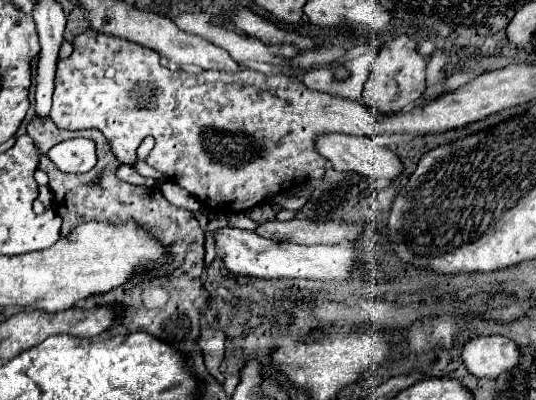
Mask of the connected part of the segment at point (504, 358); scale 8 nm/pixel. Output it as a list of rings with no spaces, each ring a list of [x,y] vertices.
[[[479,335],[463,347],[463,363],[477,379],[497,379],[519,361],[519,347],[503,335]]]

